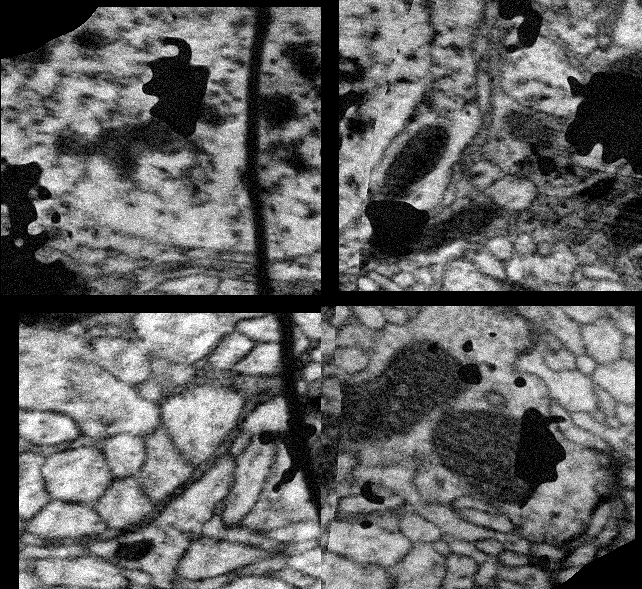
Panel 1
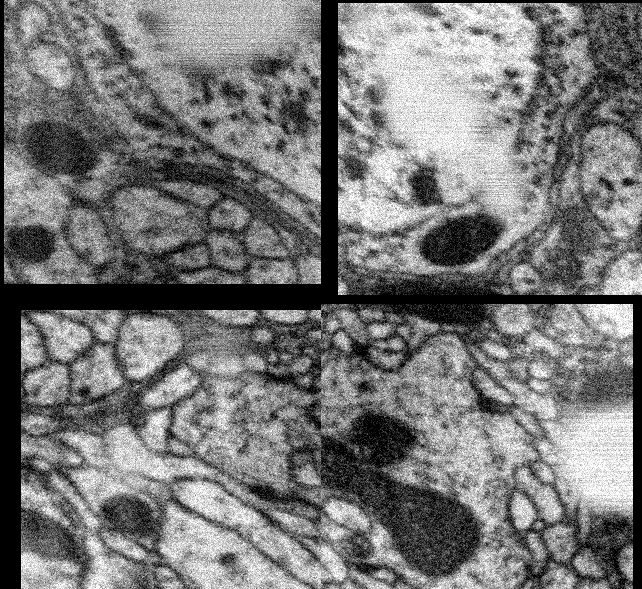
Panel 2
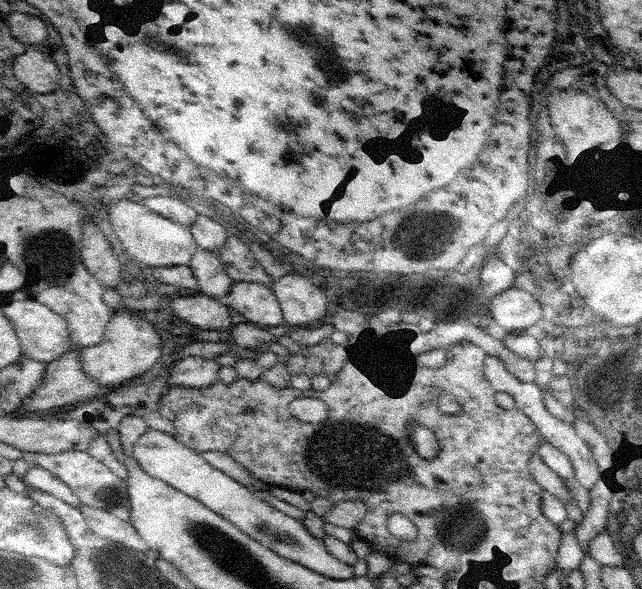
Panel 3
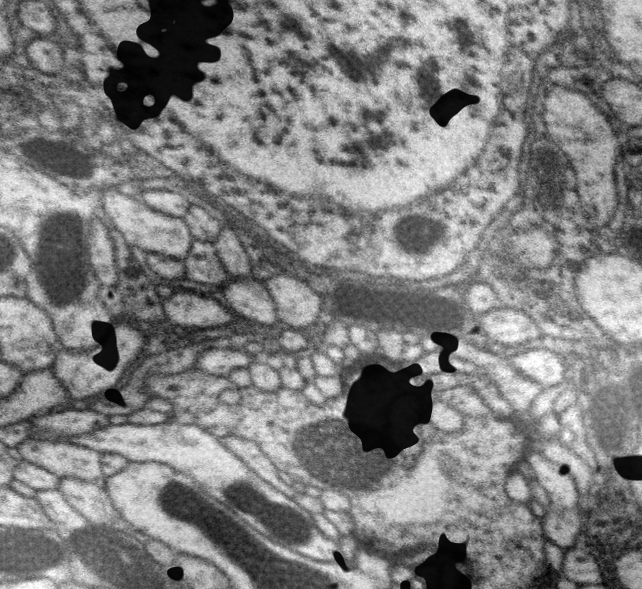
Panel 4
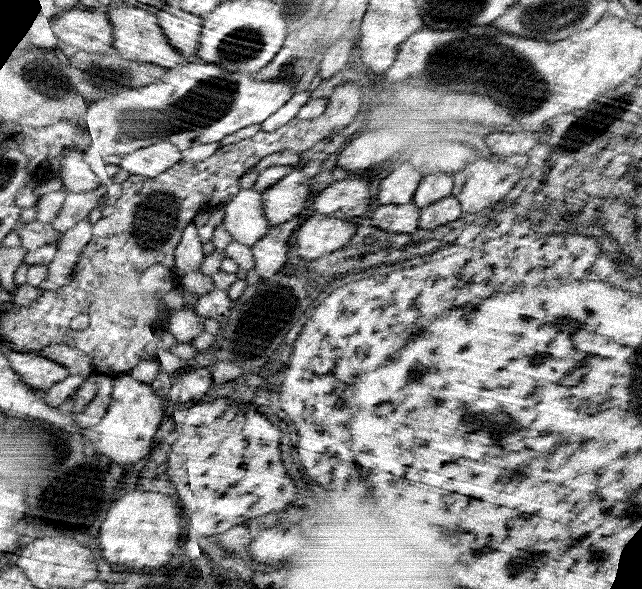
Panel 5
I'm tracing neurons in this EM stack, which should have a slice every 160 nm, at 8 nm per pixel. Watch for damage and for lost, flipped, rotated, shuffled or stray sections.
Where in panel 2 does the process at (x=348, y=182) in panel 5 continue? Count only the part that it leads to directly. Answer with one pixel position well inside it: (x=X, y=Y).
(x=276, y=279)

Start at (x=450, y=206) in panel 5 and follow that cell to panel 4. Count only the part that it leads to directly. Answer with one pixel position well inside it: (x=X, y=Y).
(x=205, y=226)

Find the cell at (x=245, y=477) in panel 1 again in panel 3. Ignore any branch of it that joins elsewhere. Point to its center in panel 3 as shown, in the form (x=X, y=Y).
(x=162, y=456)

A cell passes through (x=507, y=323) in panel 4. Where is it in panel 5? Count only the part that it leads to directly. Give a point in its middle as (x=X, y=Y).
(x=192, y=384)

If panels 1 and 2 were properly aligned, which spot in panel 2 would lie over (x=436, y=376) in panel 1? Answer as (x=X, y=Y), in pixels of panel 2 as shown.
(x=390, y=441)

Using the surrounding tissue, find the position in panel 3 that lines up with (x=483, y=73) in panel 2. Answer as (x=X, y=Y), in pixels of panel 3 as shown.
(x=464, y=62)

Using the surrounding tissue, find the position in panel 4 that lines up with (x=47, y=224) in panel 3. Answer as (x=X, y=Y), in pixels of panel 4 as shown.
(x=53, y=210)

